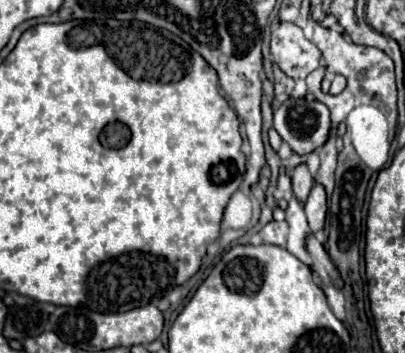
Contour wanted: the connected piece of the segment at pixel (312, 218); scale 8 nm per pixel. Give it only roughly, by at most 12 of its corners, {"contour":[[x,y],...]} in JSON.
{"contour":[[316,183],[306,199],[312,231],[324,227],[326,191]]}

